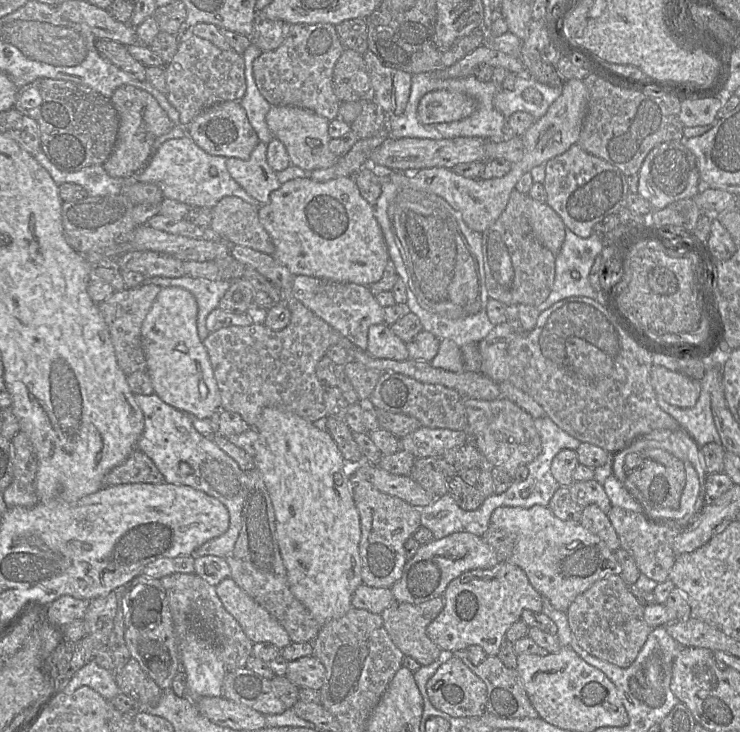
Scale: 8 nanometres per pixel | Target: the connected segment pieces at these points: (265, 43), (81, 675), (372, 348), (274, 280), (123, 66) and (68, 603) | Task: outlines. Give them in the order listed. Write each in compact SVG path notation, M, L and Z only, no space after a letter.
M256 11L253 32L249 37L262 52L277 49L288 36L291 24L281 20L270 20L260 11Z
M93 660L78 670L62 691L66 694L72 694L82 686L93 689L107 701L121 693L114 673L100 667Z
M385 323L372 325L368 329L366 351L375 358L396 361L408 360L409 353L406 344Z
M240 245L230 246L231 255L237 261L253 267L281 291L292 291L294 275L272 255Z
M97 39L95 46L104 59L137 80L146 81L146 66L134 59L125 45L113 40Z
M63 595L41 610L45 623L52 628L61 626L84 618L90 600L76 599L70 595Z

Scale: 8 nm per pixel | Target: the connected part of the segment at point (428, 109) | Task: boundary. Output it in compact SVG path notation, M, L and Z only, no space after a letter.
M434 90L420 99L417 116L425 125L448 123L470 116L475 109L475 100L465 94Z

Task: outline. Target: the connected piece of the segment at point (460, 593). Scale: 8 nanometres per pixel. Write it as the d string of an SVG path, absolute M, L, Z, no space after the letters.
M507 561L489 569L474 569L452 580L444 594L444 607L428 625L427 636L444 655L479 645L487 656L496 656L511 625L521 619L524 610L542 611L542 596L531 585L519 566Z

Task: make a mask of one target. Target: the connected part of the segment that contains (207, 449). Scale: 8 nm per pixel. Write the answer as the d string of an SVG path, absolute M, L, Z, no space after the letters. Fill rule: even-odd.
M155 393L136 394L135 400L144 416L144 428L136 448L153 461L166 483L186 485L200 490L219 500L229 512L227 531L201 545L192 553L192 556L194 559L207 555L226 558L233 551L242 526L245 472L212 441L210 436L203 436L196 431L187 413L165 403ZM180 462L185 462L190 466L188 474L180 472Z

